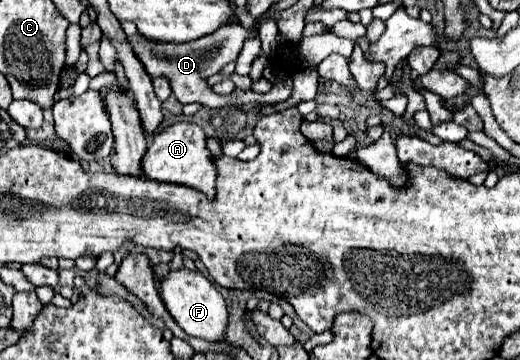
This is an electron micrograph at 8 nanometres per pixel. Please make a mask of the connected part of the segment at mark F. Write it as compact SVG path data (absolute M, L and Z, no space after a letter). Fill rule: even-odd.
M185 267L173 269L161 281L161 299L179 327L193 337L205 341L225 341L229 327L229 313L223 295L213 287L213 283L201 271L187 271Z

